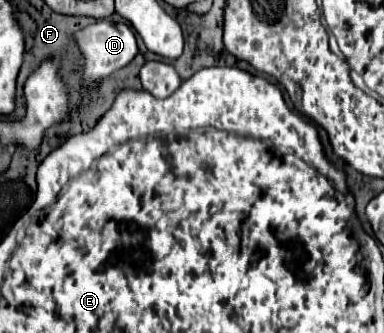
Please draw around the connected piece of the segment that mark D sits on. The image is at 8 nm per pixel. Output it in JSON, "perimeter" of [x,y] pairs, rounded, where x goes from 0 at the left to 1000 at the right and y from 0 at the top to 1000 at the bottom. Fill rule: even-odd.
{"perimeter":[[[281,57],[250,63],[240,75],[229,75],[224,87],[198,99],[198,135],[208,141],[214,165],[219,165],[219,189],[214,189],[214,237],[266,237],[281,231],[286,219],[328,201],[359,159],[359,135],[354,135],[354,105],[349,93],[328,75],[328,69],[292,69]]]}

